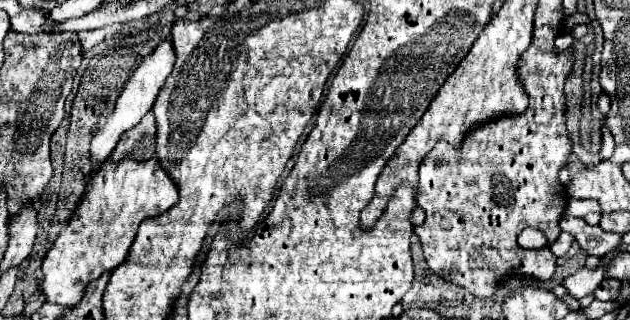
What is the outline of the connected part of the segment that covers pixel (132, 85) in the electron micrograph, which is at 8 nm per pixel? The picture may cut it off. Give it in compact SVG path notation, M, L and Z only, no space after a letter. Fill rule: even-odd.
M162 41L162 43L160 43L160 45L158 45L148 57L144 57L144 61L138 65L138 69L136 69L136 71L132 73L132 77L128 79L124 91L120 93L120 97L118 97L118 101L116 101L116 109L114 109L114 113L108 117L106 125L104 125L104 127L96 133L96 137L92 139L90 153L92 153L94 169L96 169L102 161L106 161L106 159L110 157L110 153L114 151L114 147L116 147L120 135L122 135L124 131L128 131L130 127L138 125L140 119L152 109L154 99L156 99L160 87L164 85L166 77L170 75L172 67L174 67L174 47L170 47L170 41Z

